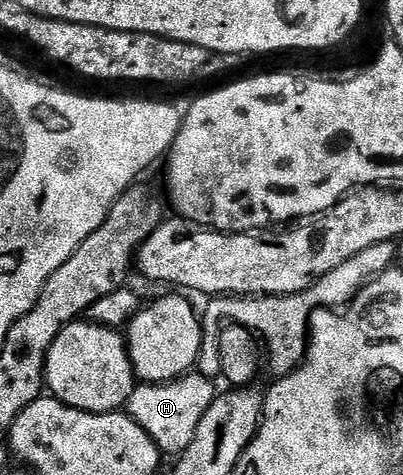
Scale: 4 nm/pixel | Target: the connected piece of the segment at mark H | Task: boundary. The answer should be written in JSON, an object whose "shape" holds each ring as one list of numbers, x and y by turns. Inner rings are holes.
{"shape":[[192,370,185,376,178,376,166,384,136,383,133,394,125,405,127,415,153,438,164,457,178,458,183,451,193,442,193,434,197,434,197,426,201,418,205,418,205,410,215,400,217,388,214,388,203,376,198,376,198,371]]}

